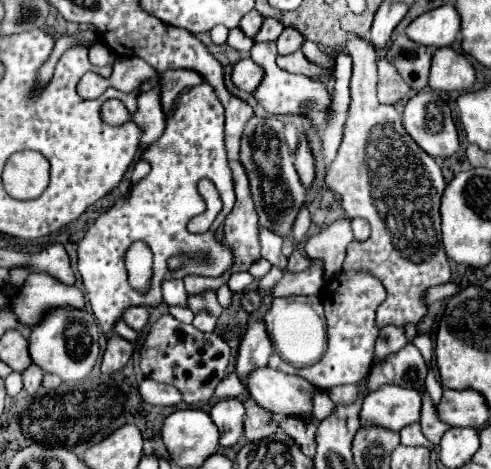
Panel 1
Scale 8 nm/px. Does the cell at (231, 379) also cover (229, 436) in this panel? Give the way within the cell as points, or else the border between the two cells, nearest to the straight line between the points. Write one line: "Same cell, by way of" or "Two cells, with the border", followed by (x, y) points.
Two cells, with the border (214, 400), (220, 401), (224, 398), (229, 397), (244, 400)

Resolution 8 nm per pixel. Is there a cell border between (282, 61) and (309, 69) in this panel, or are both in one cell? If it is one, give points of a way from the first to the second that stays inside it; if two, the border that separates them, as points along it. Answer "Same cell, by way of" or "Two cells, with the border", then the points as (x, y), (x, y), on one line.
Same cell, by way of (295, 60)

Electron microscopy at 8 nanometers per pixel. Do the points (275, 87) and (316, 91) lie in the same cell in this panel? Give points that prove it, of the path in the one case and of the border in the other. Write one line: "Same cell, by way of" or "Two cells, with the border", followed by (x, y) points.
Same cell, by way of (295, 92)

